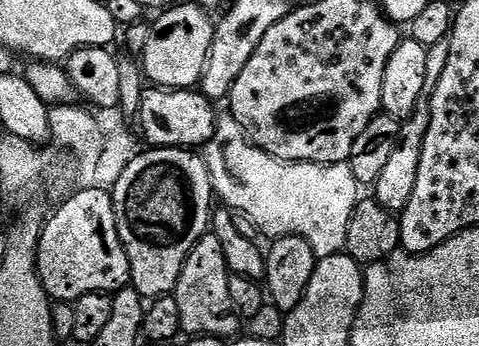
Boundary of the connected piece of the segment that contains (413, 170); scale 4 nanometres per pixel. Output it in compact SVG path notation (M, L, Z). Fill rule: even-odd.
M449 40L442 41L428 49L429 64L425 70L425 91L419 101L417 111L411 116L410 121L402 122L397 139L397 147L393 147L393 156L389 159L385 171L381 171L381 179L373 186L374 200L379 205L388 209L393 214L402 214L407 208L409 199L413 199L413 187L417 187L417 167L421 167L421 151L423 150L423 140L429 127L431 118L431 99L433 91L437 91L437 79L441 79L441 71L445 71L445 63L449 59Z

